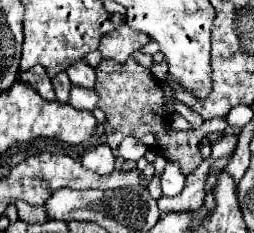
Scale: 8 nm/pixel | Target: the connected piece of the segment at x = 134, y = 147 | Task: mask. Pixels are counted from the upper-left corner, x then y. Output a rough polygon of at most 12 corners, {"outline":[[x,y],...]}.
{"outline":[[125,139],[117,149],[117,157],[139,161],[147,147],[137,139]]}

